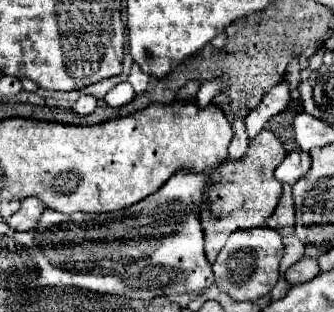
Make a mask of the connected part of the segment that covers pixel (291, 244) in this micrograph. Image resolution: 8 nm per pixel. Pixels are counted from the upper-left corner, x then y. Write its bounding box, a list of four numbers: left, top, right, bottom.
[279,235,303,275]

